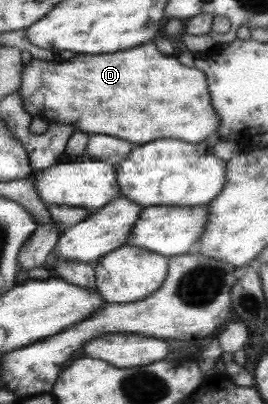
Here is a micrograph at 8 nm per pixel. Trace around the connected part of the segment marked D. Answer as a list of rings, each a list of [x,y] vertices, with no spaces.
[[[154,43],[134,47],[116,55],[76,55],[64,63],[50,63],[32,59],[22,69],[22,85],[18,94],[23,96],[28,114],[40,115],[48,123],[72,123],[84,133],[112,135],[130,143],[150,143],[162,137],[202,143],[210,135],[218,135],[220,118],[211,100],[207,75],[200,69],[186,67],[174,57],[162,55]]]

